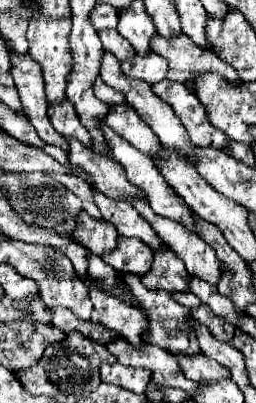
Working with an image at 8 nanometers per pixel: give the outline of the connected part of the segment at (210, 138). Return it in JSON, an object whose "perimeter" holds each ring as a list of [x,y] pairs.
{"perimeter":[[[163,79],[161,83],[153,85],[153,93],[161,101],[165,101],[173,107],[175,115],[187,129],[187,135],[195,147],[203,147],[203,149],[211,147],[211,149],[219,149],[219,151],[225,151],[229,147],[229,139],[225,135],[221,135],[221,131],[211,127],[207,111],[201,105],[201,101],[191,91],[185,91],[185,87],[181,87],[181,83]]]}

